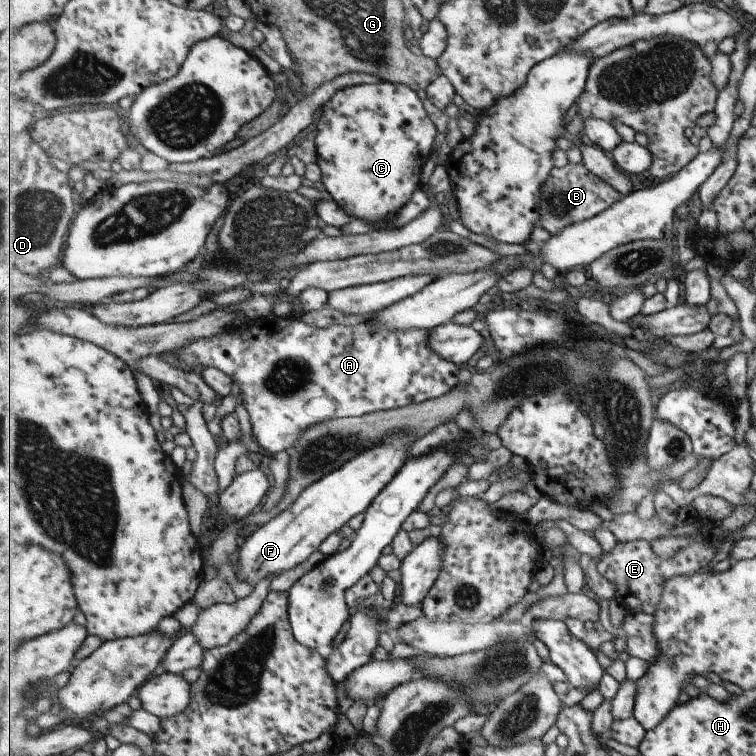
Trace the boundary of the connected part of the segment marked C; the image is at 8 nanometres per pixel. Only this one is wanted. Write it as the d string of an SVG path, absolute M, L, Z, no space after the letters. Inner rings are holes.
M381 80L377 84L362 84L339 90L329 104L323 106L317 129L314 136L319 152L317 164L322 172L319 186L326 189L351 218L360 218L373 224L391 220L413 198L417 188L422 186L423 169L433 154L435 138L439 134L415 90L404 84Z

